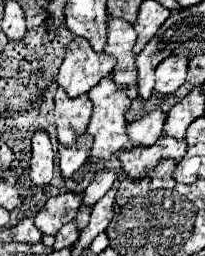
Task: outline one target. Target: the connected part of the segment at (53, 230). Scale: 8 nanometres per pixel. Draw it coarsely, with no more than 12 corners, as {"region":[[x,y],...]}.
{"region":[[83,194],[53,196],[37,212],[35,226],[43,234],[57,234],[71,222]]}

